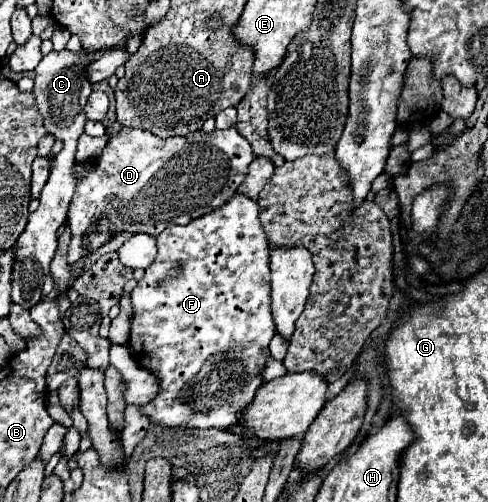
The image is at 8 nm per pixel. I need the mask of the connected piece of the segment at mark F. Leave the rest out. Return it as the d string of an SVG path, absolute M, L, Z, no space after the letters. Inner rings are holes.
M234 193L230 201L226 201L222 207L218 207L216 211L198 217L196 221L190 221L188 225L172 225L168 229L164 229L164 233L160 233L156 237L158 241L158 255L154 259L154 263L146 269L144 277L138 281L138 285L134 287L134 291L130 293L130 301L132 301L132 323L130 323L130 339L128 339L128 349L132 359L138 363L138 367L150 371L156 379L158 379L158 393L152 401L148 401L146 405L140 405L138 409L156 425L160 427L184 427L184 429L230 429L234 425L240 423L240 413L244 413L244 409L252 403L252 397L256 395L256 389L262 385L262 369L270 357L268 351L268 343L270 339L276 335L276 327L274 327L274 319L270 313L270 281L268 281L268 257L270 257L270 245L266 239L266 233L258 221L258 205L256 201L252 201L250 197L244 197L244 193ZM180 261L184 265L184 269L180 273L174 271L174 263Z

